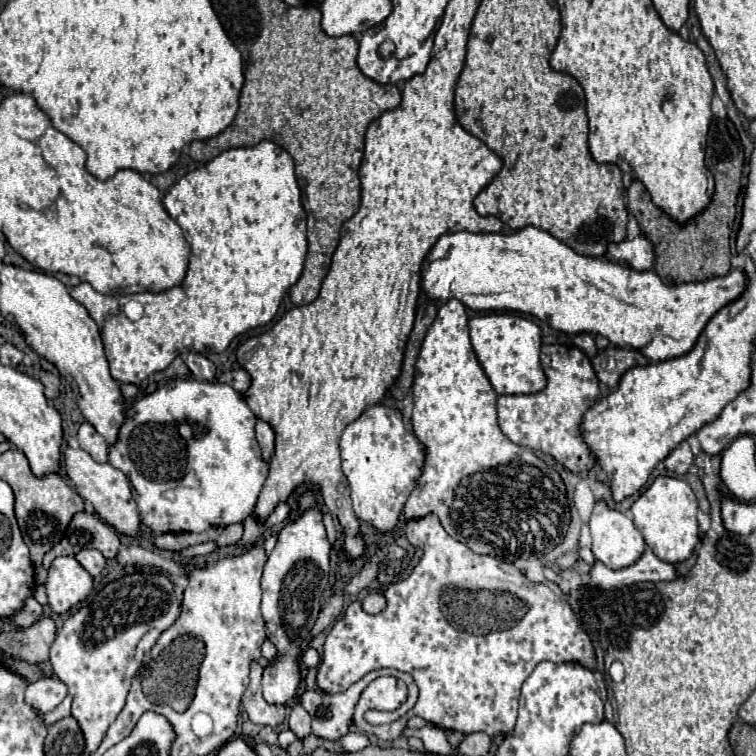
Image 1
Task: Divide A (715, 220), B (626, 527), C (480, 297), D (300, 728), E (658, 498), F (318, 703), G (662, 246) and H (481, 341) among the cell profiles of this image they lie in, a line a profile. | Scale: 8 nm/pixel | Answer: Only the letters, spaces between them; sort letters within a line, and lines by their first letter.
A G
B
C
D
E
F
H

